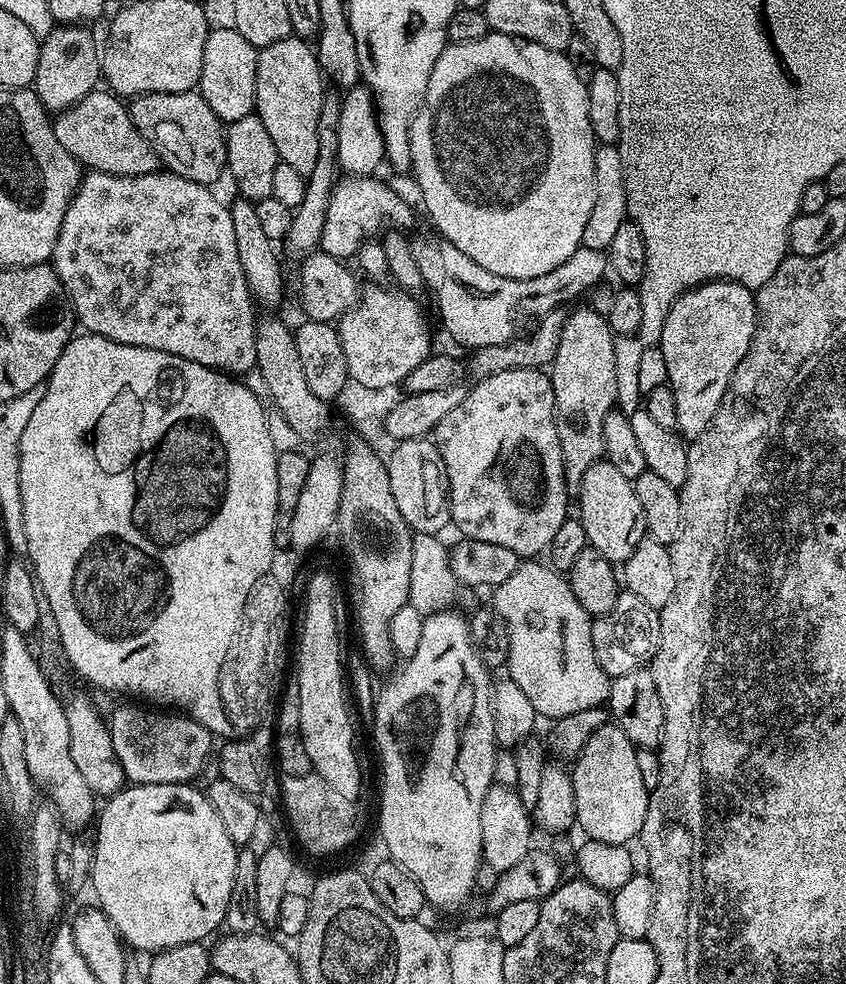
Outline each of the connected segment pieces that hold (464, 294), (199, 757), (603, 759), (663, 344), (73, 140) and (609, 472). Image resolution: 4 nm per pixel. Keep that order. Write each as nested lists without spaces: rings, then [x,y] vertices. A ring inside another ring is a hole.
[[[436,238],[432,248],[440,267],[440,281],[436,284],[436,308],[440,311],[440,320],[449,338],[467,350],[498,346],[517,339],[516,327],[523,320],[531,316],[543,318],[555,308],[564,308],[564,296],[583,297],[606,276],[605,253],[583,246],[574,250],[562,266],[554,266],[550,274],[538,274],[538,278],[525,280],[490,274],[490,270],[478,266],[474,258],[466,258],[466,254],[462,254],[462,250],[455,248],[449,240]]]
[[[140,702],[128,703],[132,704],[114,709],[110,719],[114,754],[118,754],[118,762],[122,762],[125,781],[132,784],[186,784],[195,781],[208,755],[211,752],[213,755],[213,733],[187,714],[157,710]]]
[[[609,722],[594,734],[590,734],[590,742],[575,757],[570,771],[574,782],[574,806],[576,807],[576,824],[585,833],[587,839],[598,842],[610,842],[611,844],[627,845],[628,840],[635,841],[642,830],[642,822],[646,822],[646,810],[648,809],[648,797],[650,793],[646,786],[642,786],[642,773],[638,770],[638,758],[636,757],[636,745],[626,738],[626,734],[615,723]]]
[[[711,280],[709,284],[700,284],[683,292],[670,306],[662,334],[658,337],[658,347],[666,358],[668,379],[674,390],[674,403],[678,410],[676,428],[685,441],[696,440],[710,426],[728,384],[732,380],[732,371],[742,362],[746,350],[756,333],[756,297],[753,289],[739,284],[737,280]]]
[[[95,90],[86,94],[55,117],[52,129],[58,142],[62,142],[66,150],[70,150],[70,154],[80,165],[93,172],[141,176],[161,171],[160,156],[154,146],[150,146],[150,142],[142,138],[138,126],[134,126],[128,113],[128,104],[111,91],[103,91]]]
[[[602,458],[597,464],[590,466],[590,470],[586,470],[578,486],[578,492],[580,492],[578,519],[582,522],[582,530],[586,530],[589,545],[592,549],[598,550],[598,554],[602,554],[613,566],[623,565],[624,561],[630,558],[630,554],[634,554],[634,550],[646,539],[642,502],[638,502],[635,483],[626,479],[607,458]]]

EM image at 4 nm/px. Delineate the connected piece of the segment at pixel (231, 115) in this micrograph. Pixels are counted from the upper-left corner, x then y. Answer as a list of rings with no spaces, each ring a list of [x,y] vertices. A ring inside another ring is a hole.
[[[234,26],[213,27],[206,38],[206,50],[202,54],[202,74],[198,91],[200,97],[214,110],[214,114],[225,125],[238,118],[253,115],[256,106],[256,53],[257,48]]]

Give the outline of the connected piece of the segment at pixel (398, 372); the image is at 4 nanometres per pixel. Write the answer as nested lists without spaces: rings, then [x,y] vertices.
[[[368,286],[356,307],[338,321],[350,380],[366,387],[403,385],[404,379],[433,351],[432,332],[415,295],[395,286]]]

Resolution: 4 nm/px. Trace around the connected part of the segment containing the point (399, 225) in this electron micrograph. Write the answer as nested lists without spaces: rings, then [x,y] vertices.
[[[345,175],[333,184],[330,204],[326,206],[326,222],[322,222],[322,238],[320,239],[319,251],[330,254],[335,260],[347,261],[348,256],[352,258],[357,255],[361,244],[376,236],[375,232],[383,224],[393,224],[391,227],[396,230],[408,230],[408,227],[412,224],[411,206],[394,189],[387,188],[382,181],[376,179],[366,176]]]

